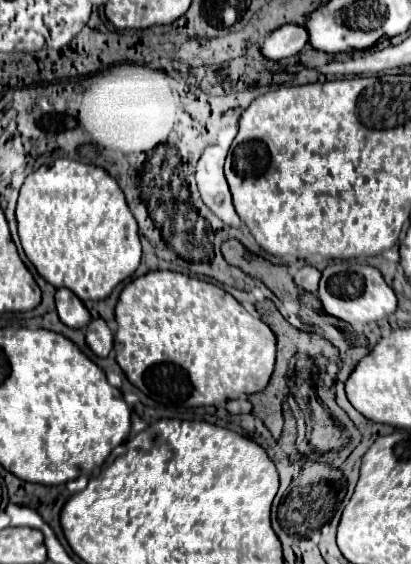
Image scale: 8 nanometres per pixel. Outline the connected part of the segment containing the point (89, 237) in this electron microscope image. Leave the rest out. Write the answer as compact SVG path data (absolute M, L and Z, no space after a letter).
M58 158L52 164L40 166L32 172L18 196L16 206L18 234L28 260L36 266L38 274L56 288L72 290L82 302L104 300L120 280L126 280L140 266L142 246L138 238L138 224L124 200L118 182L100 166Z

